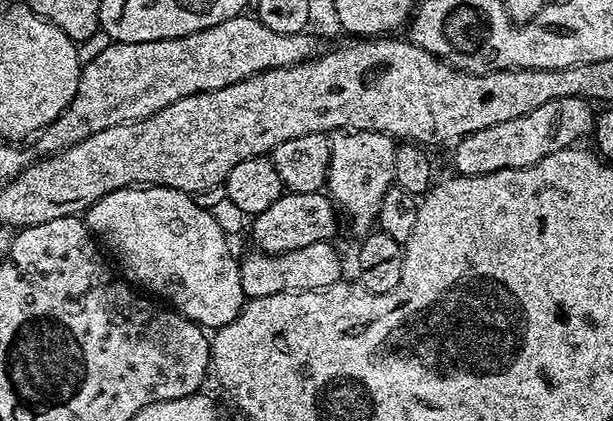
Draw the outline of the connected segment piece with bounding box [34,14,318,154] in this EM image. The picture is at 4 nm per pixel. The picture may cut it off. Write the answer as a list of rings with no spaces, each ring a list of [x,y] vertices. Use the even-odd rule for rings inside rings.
[[[241,14],[218,22],[218,26],[178,38],[133,44],[114,42],[94,62],[81,67],[78,90],[70,106],[35,137],[34,143],[40,151],[37,153],[60,152],[82,142],[82,138],[90,138],[90,134],[98,134],[98,130],[110,130],[110,126],[146,118],[162,110],[162,106],[178,102],[178,98],[218,90],[250,78],[256,72],[301,64],[318,52],[310,33],[305,30],[298,34],[278,34],[255,15]]]

